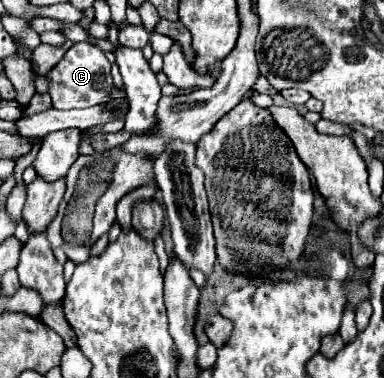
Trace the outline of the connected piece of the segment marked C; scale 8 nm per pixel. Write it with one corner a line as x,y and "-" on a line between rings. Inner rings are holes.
73,44
67,54
59,60
59,64
47,74
51,88
49,94
53,98
53,108
57,110
71,110
71,108
89,108
89,106
97,106
101,102
107,102
109,90
113,86
113,78
111,78
111,62
105,58
105,54
87,44

